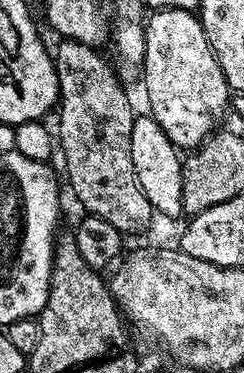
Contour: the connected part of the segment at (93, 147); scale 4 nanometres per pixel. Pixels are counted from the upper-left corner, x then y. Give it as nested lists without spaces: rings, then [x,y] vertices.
[[[61,39],[53,55],[59,81],[59,112],[55,135],[59,140],[59,155],[65,158],[65,171],[69,174],[69,183],[77,194],[77,199],[86,208],[88,214],[103,217],[110,225],[115,225],[122,233],[141,231],[152,219],[155,212],[139,181],[136,180],[134,166],[131,163],[131,131],[135,110],[129,104],[129,95],[121,84],[121,79],[105,64],[98,48],[89,47],[74,39]]]

